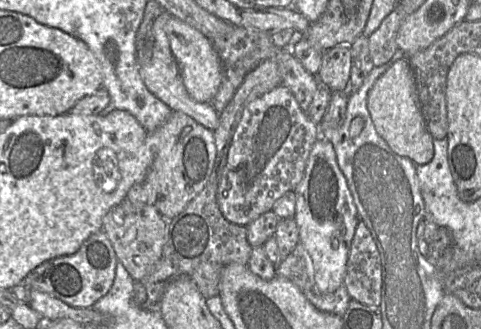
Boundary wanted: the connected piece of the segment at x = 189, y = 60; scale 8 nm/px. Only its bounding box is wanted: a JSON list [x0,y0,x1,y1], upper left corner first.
[165,16,224,103]

